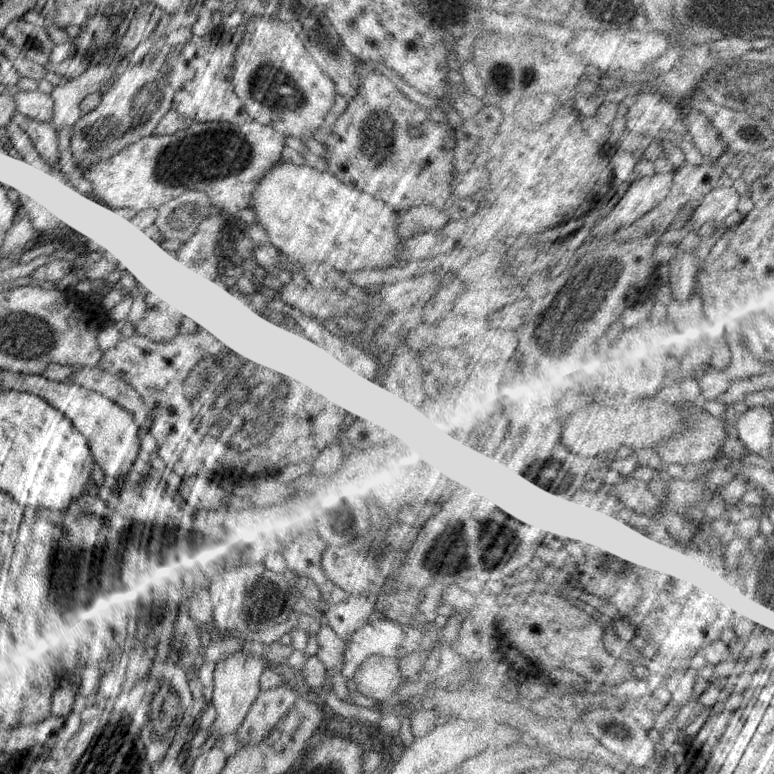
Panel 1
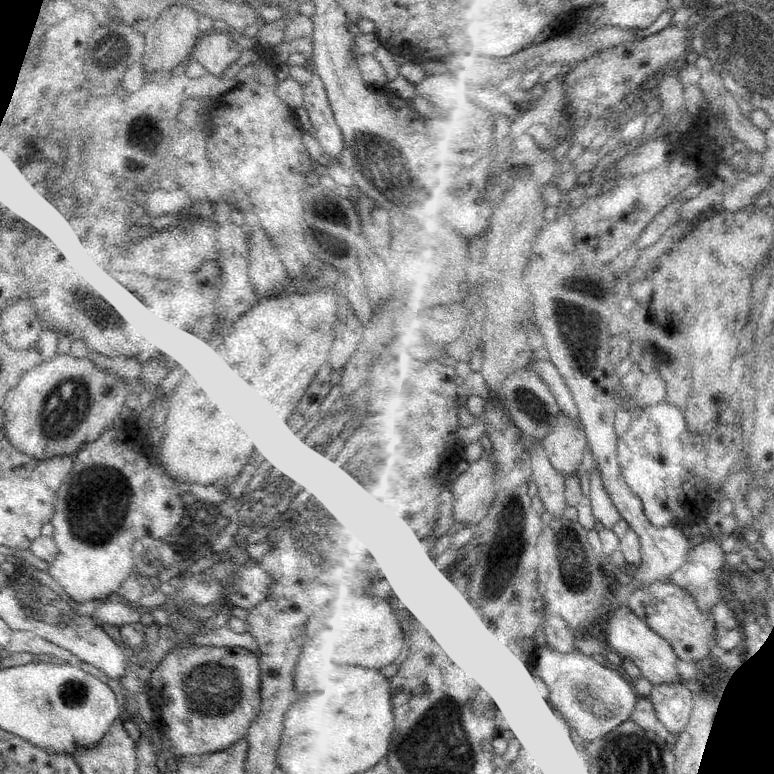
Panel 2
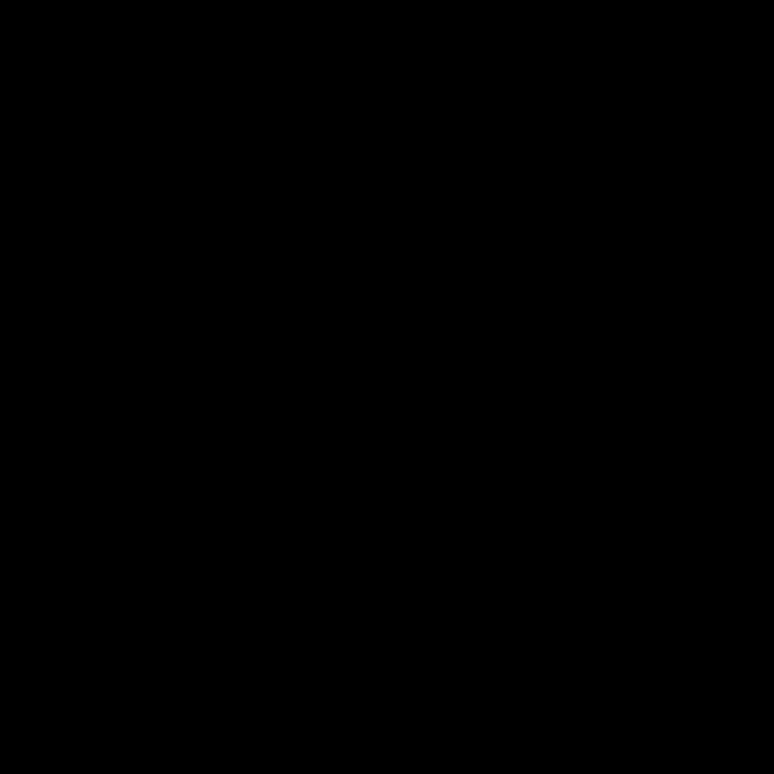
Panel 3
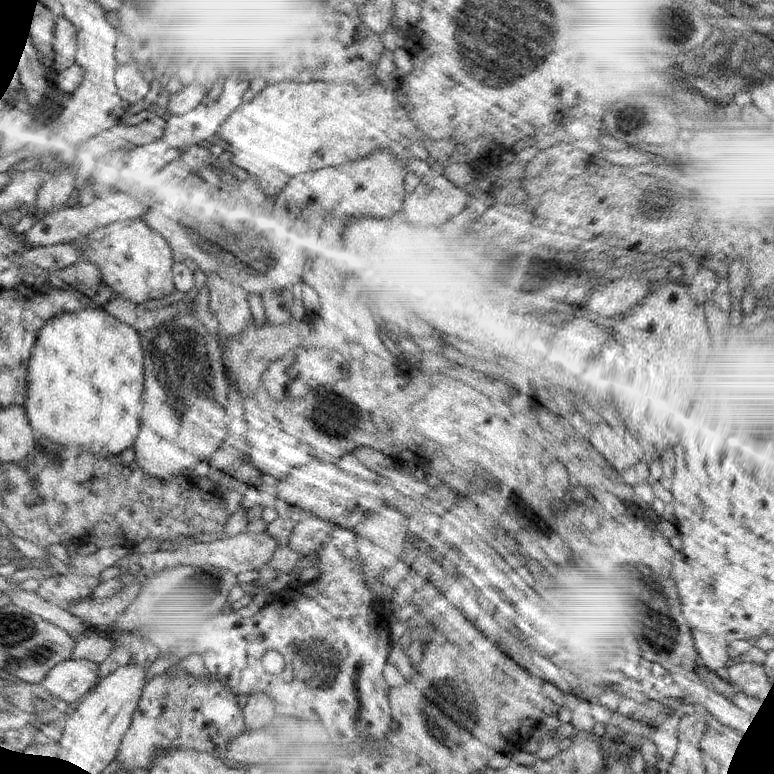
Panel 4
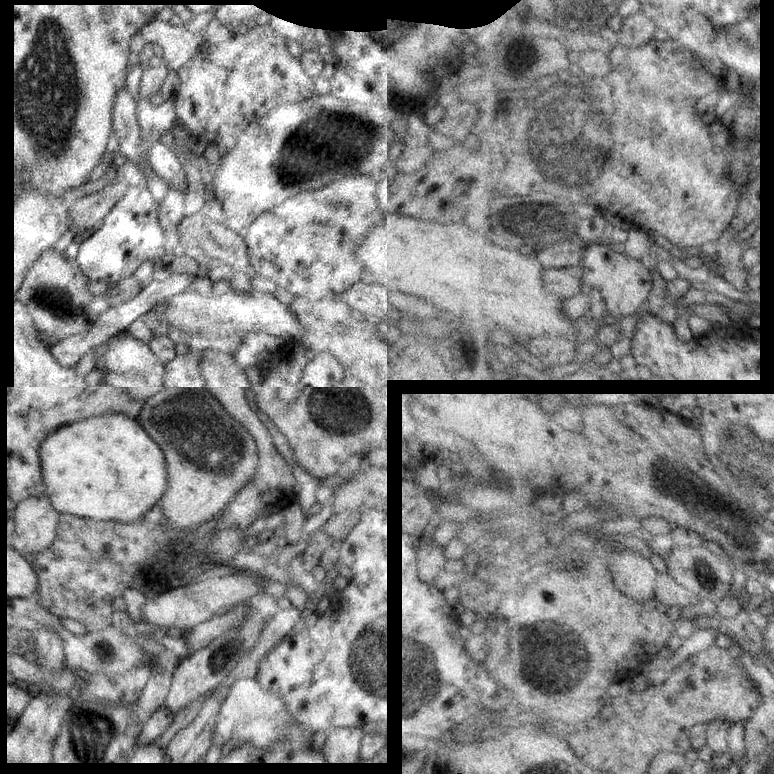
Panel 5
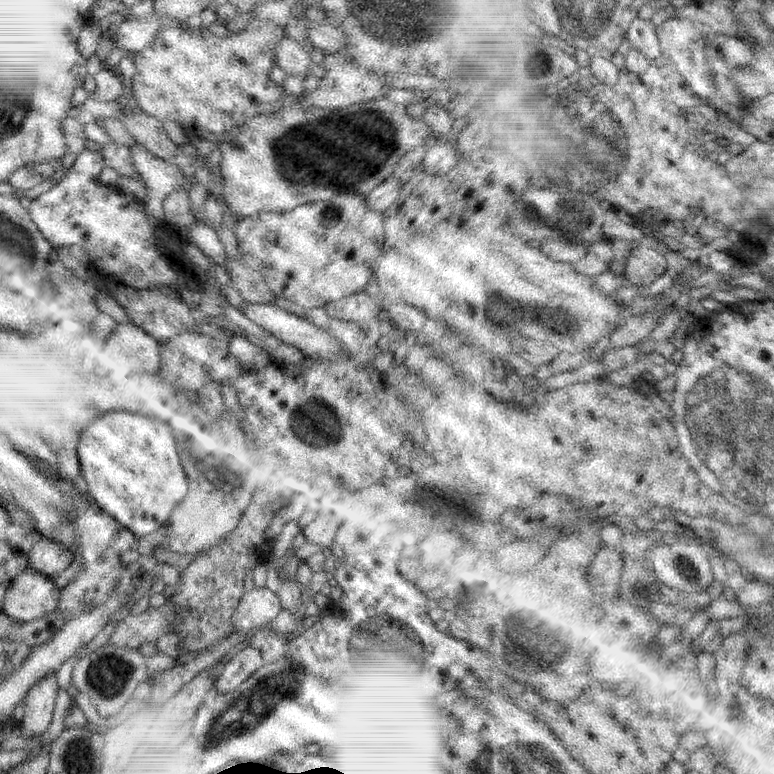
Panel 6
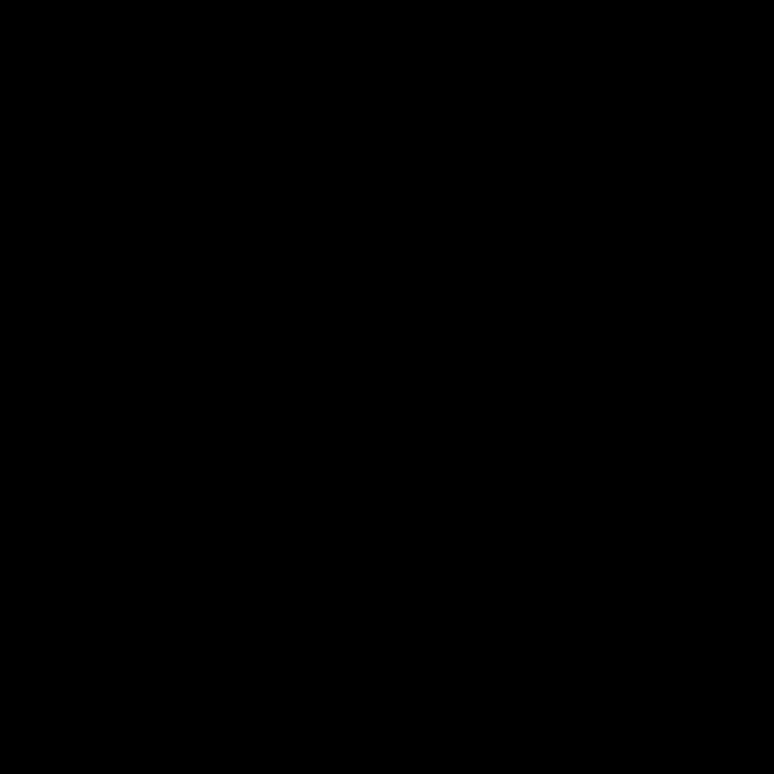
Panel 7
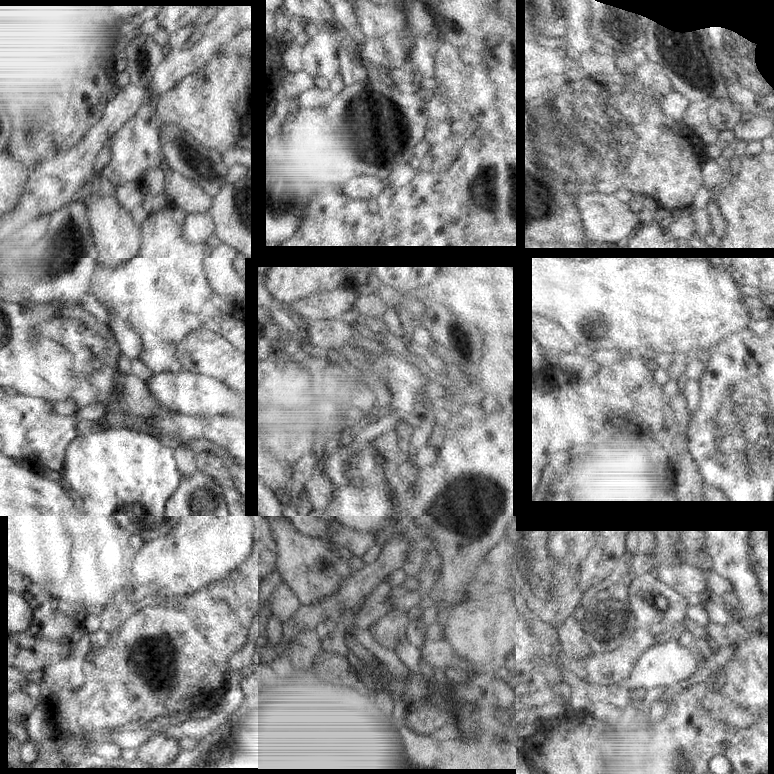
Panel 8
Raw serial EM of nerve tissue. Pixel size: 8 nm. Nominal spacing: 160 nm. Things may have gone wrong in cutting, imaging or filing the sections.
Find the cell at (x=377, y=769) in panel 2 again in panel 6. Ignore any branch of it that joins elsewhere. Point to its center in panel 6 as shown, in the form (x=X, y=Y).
(x=49, y=557)

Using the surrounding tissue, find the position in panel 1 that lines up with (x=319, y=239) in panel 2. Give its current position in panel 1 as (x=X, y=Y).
(x=474, y=259)

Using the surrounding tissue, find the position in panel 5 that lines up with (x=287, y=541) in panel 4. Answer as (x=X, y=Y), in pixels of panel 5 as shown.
(x=335, y=538)

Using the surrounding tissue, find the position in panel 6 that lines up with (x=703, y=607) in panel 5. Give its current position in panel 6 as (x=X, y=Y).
(x=683, y=597)

